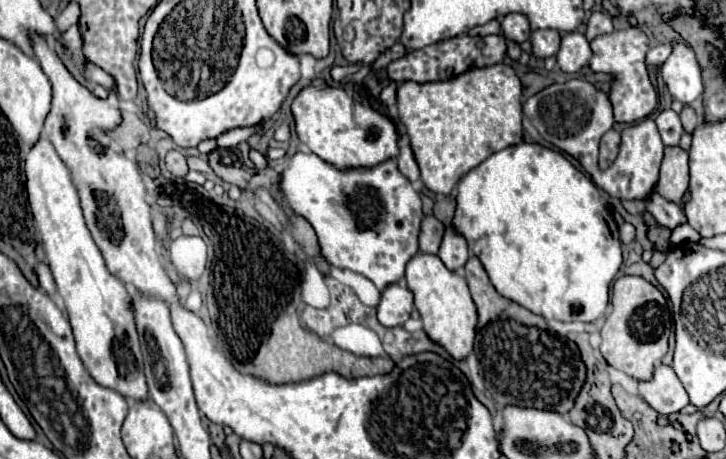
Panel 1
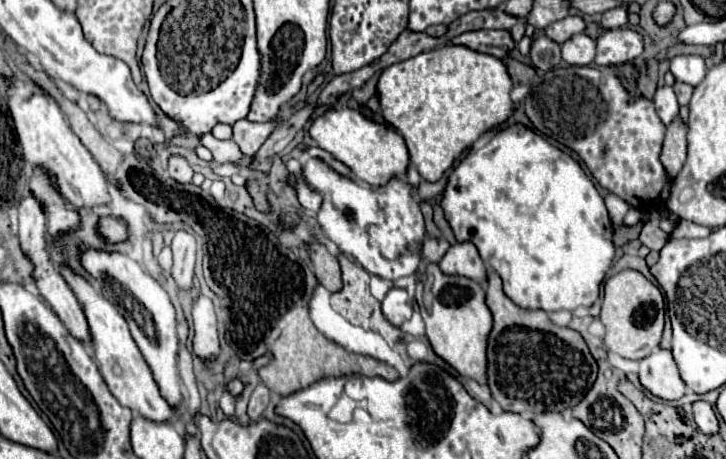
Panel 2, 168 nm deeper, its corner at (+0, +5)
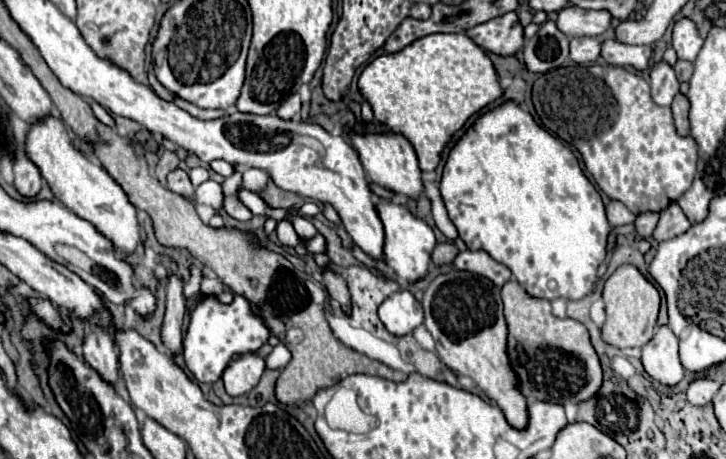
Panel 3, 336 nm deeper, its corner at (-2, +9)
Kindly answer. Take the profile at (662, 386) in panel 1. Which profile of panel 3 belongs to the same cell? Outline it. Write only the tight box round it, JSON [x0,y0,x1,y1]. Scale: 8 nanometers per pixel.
[642,326,684,386]

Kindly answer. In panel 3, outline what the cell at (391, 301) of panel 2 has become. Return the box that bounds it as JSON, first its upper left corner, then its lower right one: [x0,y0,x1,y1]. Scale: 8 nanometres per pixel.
[378,290,424,336]

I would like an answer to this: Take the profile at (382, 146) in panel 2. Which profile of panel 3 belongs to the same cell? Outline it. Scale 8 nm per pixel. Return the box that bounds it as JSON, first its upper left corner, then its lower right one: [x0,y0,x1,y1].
[350,132,422,198]

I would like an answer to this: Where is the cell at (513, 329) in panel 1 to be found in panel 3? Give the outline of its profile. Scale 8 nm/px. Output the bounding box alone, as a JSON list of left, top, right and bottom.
[502,280,602,402]

